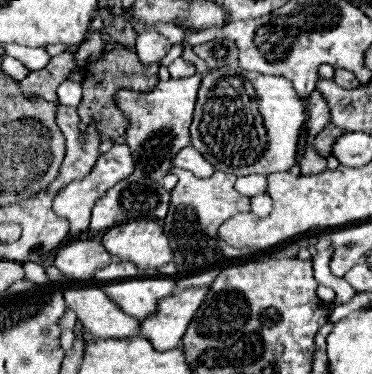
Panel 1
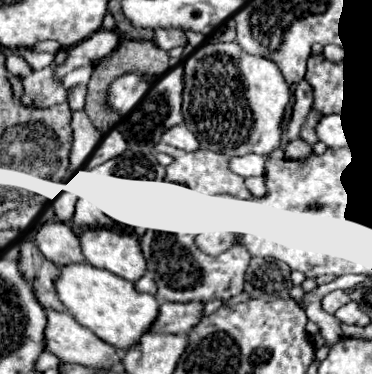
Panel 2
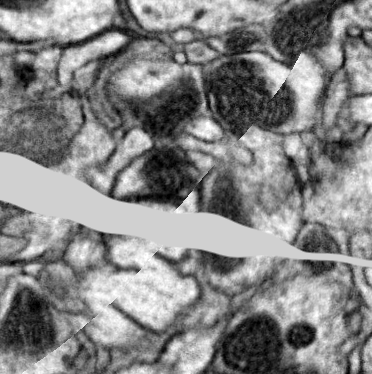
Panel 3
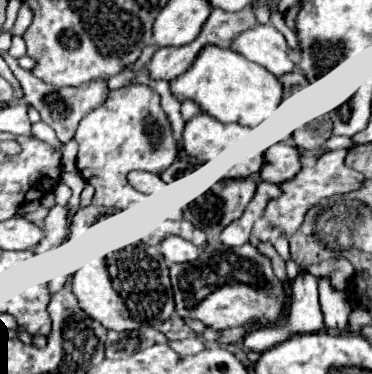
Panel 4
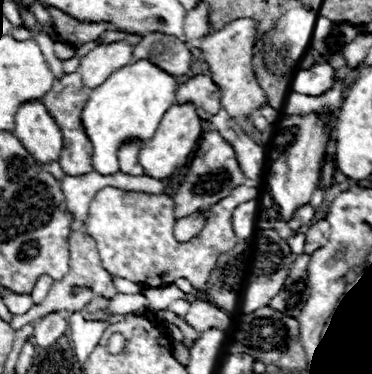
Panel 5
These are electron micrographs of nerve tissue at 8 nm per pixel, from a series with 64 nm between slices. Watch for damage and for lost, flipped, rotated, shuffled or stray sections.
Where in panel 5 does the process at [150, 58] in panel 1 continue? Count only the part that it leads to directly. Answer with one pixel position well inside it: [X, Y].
[317, 236]

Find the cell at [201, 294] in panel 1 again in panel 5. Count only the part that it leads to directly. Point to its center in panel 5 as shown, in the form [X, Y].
[33, 125]

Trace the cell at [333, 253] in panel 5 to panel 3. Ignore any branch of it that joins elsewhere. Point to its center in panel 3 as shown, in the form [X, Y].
[162, 4]

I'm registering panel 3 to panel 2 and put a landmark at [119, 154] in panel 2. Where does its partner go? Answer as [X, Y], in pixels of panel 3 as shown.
[147, 153]

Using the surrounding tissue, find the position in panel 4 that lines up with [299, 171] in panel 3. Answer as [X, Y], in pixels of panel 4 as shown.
[80, 176]

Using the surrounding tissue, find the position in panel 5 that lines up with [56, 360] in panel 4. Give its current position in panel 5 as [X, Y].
[281, 362]

